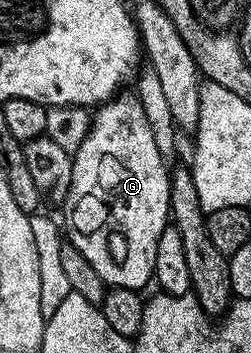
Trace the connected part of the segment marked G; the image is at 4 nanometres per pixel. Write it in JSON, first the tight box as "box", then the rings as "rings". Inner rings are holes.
{"box":[62,93,171,291],"rings":[[[129,93],[117,94],[106,103],[99,104],[95,108],[94,114],[90,119],[88,135],[80,143],[80,148],[72,160],[72,180],[70,181],[70,193],[68,198],[62,204],[64,210],[64,219],[68,222],[68,231],[66,227],[67,242],[74,249],[78,249],[78,253],[82,253],[82,257],[86,257],[86,261],[90,261],[90,265],[94,268],[94,273],[98,273],[98,277],[102,277],[102,281],[109,288],[121,287],[122,289],[130,289],[131,291],[140,291],[144,286],[153,282],[153,271],[155,269],[155,254],[158,248],[158,239],[162,235],[164,228],[170,223],[170,201],[171,187],[169,185],[170,171],[163,163],[162,156],[158,153],[158,148],[154,143],[154,134],[151,133],[150,123],[147,121],[146,112],[135,94]]]}

